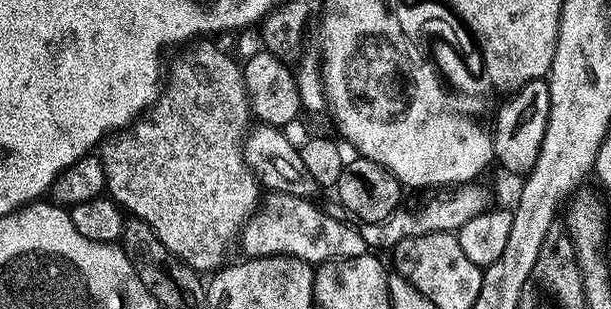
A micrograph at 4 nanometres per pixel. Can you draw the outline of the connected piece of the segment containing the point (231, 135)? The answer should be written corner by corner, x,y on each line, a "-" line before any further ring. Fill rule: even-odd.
212,42
205,44
204,58
200,54
184,54
174,59
172,75
169,78
167,75
146,116
113,133
99,147
107,193
117,206
150,224
154,236
184,265
197,272
215,271
225,265
224,253
232,237
235,234
237,237
262,194
256,175
246,164
242,147
250,111
241,63
223,54

